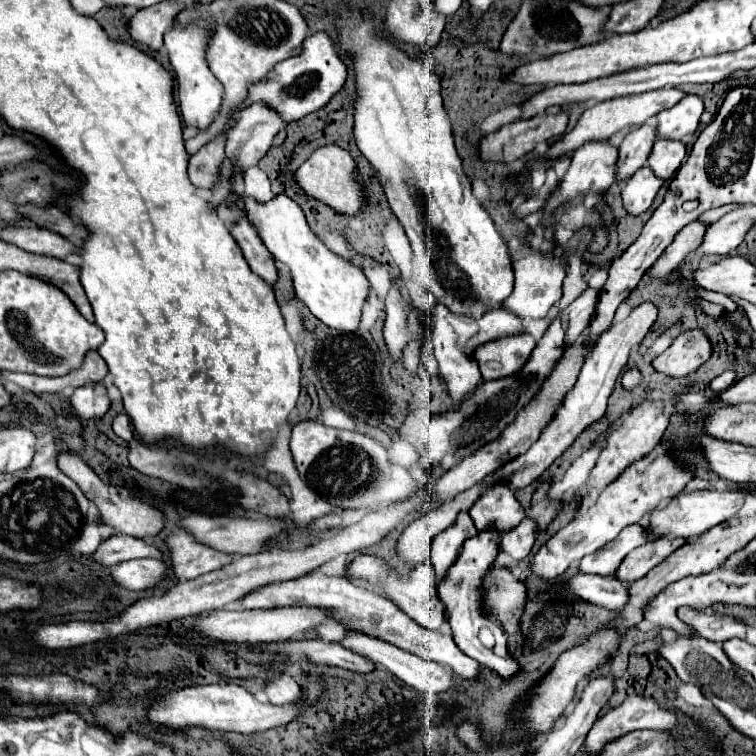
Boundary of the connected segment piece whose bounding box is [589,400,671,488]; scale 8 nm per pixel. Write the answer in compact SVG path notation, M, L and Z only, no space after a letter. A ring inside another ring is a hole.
M645 400L643 404L637 404L637 406L623 418L621 428L615 430L615 432L609 436L605 450L601 452L595 468L591 470L589 486L605 488L605 484L611 482L613 478L617 478L627 466L631 466L635 460L639 460L639 458L645 456L649 450L653 450L653 448L659 444L665 428L669 426L669 418L671 418L671 412L665 412L665 408L657 408L657 404L651 402L651 400Z

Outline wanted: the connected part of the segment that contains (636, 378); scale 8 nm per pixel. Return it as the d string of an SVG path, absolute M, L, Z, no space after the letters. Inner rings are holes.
M627 370L627 372L623 374L623 378L621 378L621 384L623 384L623 388L627 388L627 390L641 386L641 374L639 374L639 370Z

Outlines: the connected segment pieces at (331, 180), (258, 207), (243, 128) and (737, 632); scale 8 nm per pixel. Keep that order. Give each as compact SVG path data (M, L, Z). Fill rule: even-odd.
M321 146L313 150L313 154L295 172L295 178L307 196L321 200L337 212L355 216L363 206L363 190L355 178L355 162L351 154L339 146Z
M275 196L267 204L245 198L245 212L255 224L265 248L273 254L273 258L289 266L295 294L309 308L309 312L329 328L349 334L357 332L361 322L361 310L371 290L365 272L353 262L347 262L341 256L333 254L329 248L325 248L307 226L305 214L299 204L293 202L289 196Z
M257 102L249 108L245 108L239 114L239 120L229 128L227 132L227 146L225 146L225 166L221 172L221 178L227 178L231 170L247 170L249 166L255 166L271 148L275 134L283 128L283 122L279 118L279 114L275 114L271 108L267 108L263 102Z
M679 608L679 618L687 624L691 624L699 636L711 640L711 642L725 642L731 638L745 638L747 626L739 622L733 616L719 616L719 614L707 614L695 608Z

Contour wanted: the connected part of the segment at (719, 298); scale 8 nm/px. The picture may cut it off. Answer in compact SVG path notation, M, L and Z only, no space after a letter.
M700 289L699 296L707 301L722 305L730 313L738 309L738 306L724 294Z

